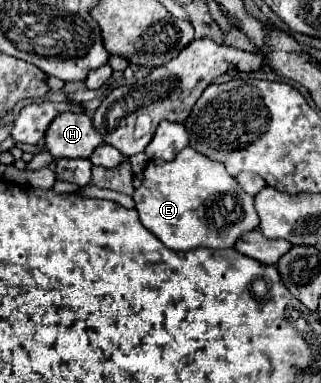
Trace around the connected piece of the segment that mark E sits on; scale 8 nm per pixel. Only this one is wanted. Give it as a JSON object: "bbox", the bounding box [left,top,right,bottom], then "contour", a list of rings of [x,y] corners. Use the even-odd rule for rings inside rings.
{"bbox":[133,147,259,251],"contour":[[[185,147],[173,161],[153,159],[143,171],[143,183],[133,193],[135,209],[143,227],[147,227],[165,247],[173,251],[189,251],[195,247],[229,249],[237,237],[259,229],[259,217],[253,197],[229,177],[225,165]],[[231,199],[231,211],[227,207]]]}

